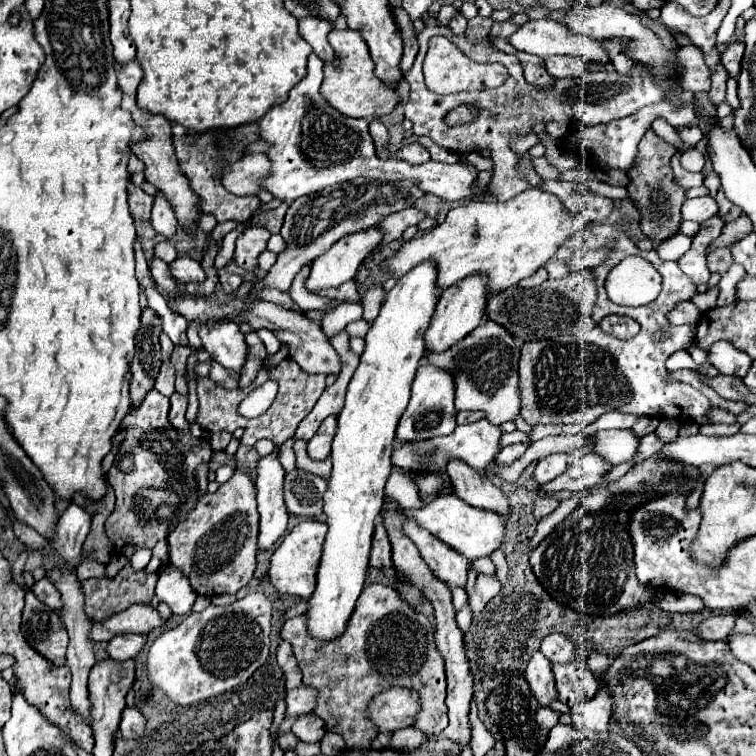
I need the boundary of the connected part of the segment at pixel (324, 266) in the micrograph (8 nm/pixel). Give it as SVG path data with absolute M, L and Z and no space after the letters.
M376 227L340 239L334 243L334 247L330 247L330 251L326 251L326 255L314 259L310 275L304 281L306 289L310 293L318 293L350 281L356 275L362 259L366 259L380 241L382 233Z

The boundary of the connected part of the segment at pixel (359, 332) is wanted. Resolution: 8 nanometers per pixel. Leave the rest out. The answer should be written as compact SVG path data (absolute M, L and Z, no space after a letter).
M360 319L360 321L354 321L354 323L350 323L350 325L346 327L346 331L348 331L348 335L364 337L364 335L370 331L370 327L372 327L372 323L368 323L366 319Z

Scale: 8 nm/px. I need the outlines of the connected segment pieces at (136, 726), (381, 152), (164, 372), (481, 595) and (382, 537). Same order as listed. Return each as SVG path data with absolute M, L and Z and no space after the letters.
M126 707L126 709L122 711L120 731L122 731L122 739L140 737L140 735L146 731L146 717L144 717L138 709Z
M374 119L370 123L370 135L374 139L374 145L376 145L376 151L378 151L378 157L382 159L388 159L390 157L390 149L388 149L388 139L390 139L390 133L386 129L386 125L378 119Z
M170 362L163 363L155 381L155 388L166 397L175 391L175 368Z
M468 571L466 581L466 593L468 593L468 605L472 609L472 615L480 615L486 603L500 591L500 581L476 571Z
M378 525L374 529L370 565L372 567L392 567L392 545L390 545L388 533L386 533L386 529L382 525Z

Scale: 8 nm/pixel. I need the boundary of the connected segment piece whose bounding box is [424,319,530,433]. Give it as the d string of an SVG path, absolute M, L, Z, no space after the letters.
M484 319L472 333L454 343L450 349L442 353L426 351L424 355L426 363L440 367L454 377L458 411L486 411L486 419L490 419L494 425L514 421L520 431L530 433L530 427L520 417L518 359L520 359L518 339L506 327L490 319Z

